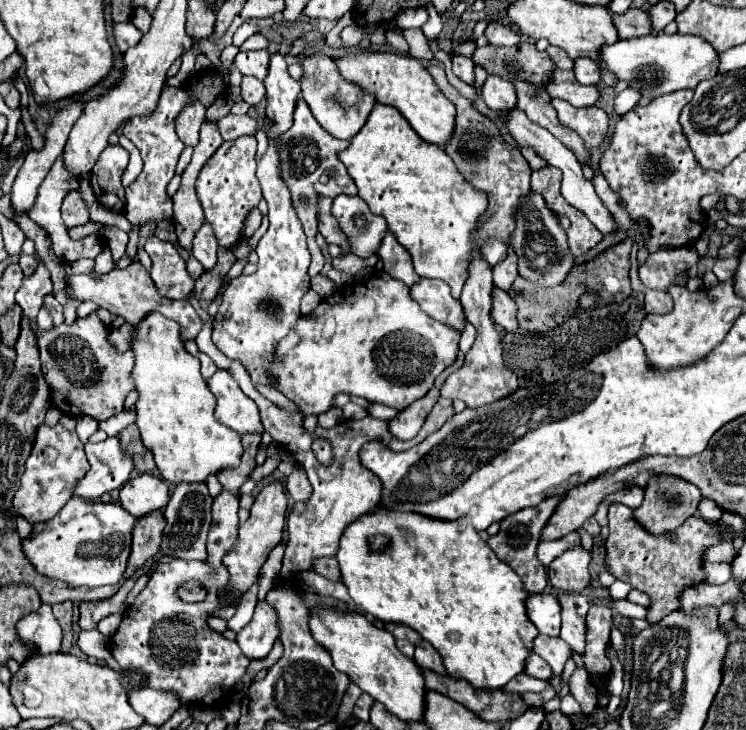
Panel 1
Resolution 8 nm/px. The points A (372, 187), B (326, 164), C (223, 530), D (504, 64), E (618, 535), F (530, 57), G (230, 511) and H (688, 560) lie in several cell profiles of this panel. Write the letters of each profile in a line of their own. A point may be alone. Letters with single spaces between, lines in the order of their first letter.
A
B
C G
D F
E H

